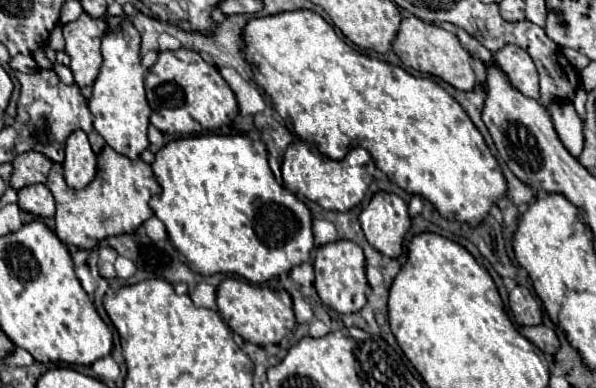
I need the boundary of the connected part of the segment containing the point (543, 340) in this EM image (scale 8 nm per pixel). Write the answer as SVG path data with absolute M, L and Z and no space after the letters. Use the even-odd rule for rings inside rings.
M538 324L538 326L522 326L520 328L520 334L524 338L528 338L532 344L536 344L546 356L556 354L558 348L560 348L560 342L558 342L554 330L550 330L544 324Z

